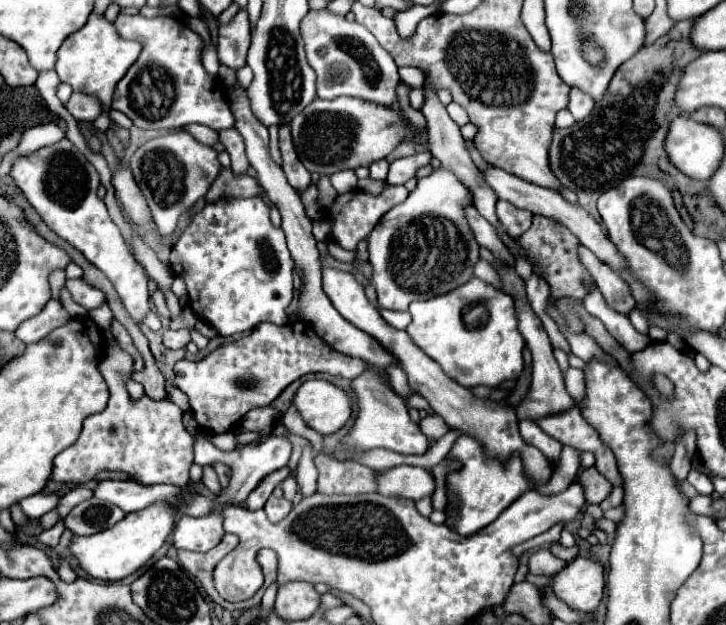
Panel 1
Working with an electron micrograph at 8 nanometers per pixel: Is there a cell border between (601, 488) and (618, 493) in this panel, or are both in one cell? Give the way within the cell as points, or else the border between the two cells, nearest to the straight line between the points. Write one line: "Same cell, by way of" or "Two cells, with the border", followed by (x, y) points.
Two cells, with the border (600, 505), (605, 499), (608, 499), (611, 496), (613, 486)

